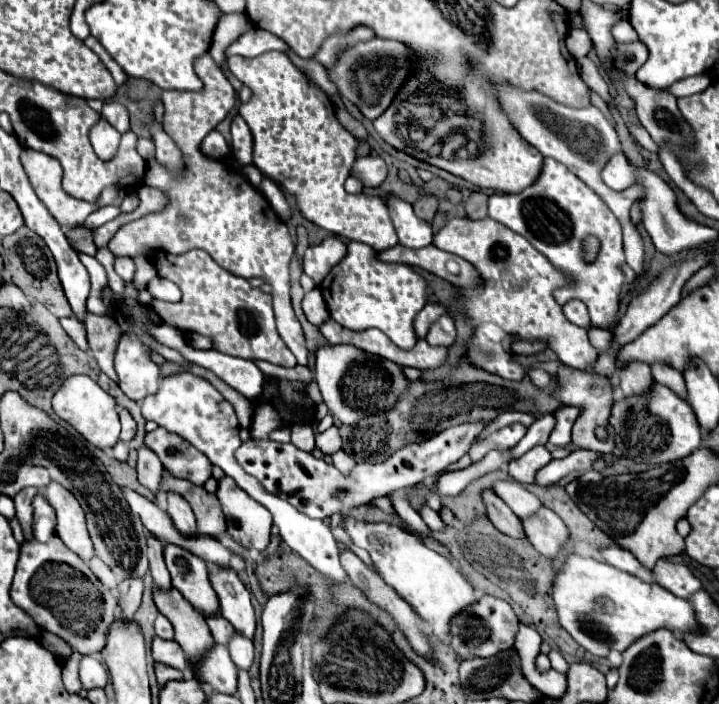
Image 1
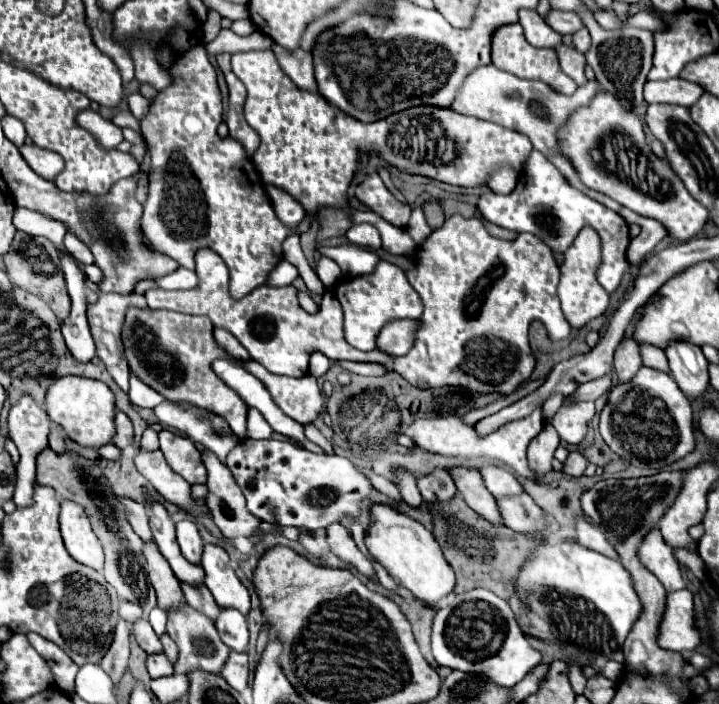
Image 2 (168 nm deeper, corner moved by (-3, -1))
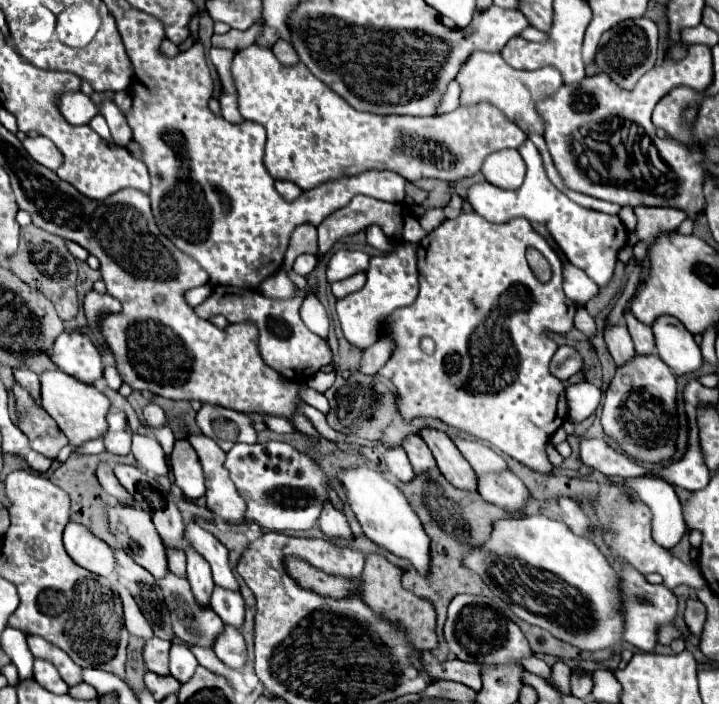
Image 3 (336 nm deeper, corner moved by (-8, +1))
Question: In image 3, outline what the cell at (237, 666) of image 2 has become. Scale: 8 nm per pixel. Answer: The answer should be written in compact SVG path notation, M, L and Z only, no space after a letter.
M226 624L214 642L214 652L226 666L230 666L234 670L242 668L246 662L246 656L248 656L242 632L238 628L232 628Z

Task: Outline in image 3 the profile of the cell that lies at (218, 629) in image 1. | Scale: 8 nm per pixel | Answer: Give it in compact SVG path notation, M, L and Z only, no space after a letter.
M164 548L166 550L166 560L168 560L168 570L174 572L176 576L186 576L186 554L184 548Z

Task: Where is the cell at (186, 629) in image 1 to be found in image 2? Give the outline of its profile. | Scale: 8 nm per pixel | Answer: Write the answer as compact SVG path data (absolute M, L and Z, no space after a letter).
M145 544L143 554L149 564L149 578L157 592L157 606L163 610L177 610L185 606L183 590L179 578L173 574L171 566L167 566L167 560L161 556L155 544Z

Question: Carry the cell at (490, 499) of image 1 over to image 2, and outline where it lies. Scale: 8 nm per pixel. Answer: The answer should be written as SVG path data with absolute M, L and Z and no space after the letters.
M453 468L451 476L455 480L457 490L465 498L465 502L483 518L491 520L491 524L503 524L499 518L499 508L495 506L495 498L483 486L483 478L477 470L465 470L465 468Z

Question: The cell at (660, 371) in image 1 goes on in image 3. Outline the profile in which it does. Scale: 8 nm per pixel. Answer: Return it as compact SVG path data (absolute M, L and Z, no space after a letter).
M624 312L624 320L626 320L626 328L632 336L632 342L634 342L634 350L636 354L654 354L656 352L656 344L654 344L654 338L652 338L652 328L642 324L640 320L634 318L632 312Z

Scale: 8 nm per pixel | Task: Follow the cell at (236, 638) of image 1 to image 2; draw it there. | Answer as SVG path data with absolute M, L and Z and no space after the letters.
M221 610L221 616L215 624L221 640L235 652L247 652L249 646L249 630L247 620L237 610Z

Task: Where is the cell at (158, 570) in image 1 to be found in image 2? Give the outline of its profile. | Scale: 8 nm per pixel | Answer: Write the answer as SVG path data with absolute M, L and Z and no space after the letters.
M125 500L125 512L127 512L127 520L131 522L135 534L141 536L143 542L153 542L147 510L145 510L141 504L133 502L133 500Z

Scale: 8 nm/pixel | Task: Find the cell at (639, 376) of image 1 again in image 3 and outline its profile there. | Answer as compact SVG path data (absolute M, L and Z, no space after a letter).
M606 322L604 324L604 332L610 332L606 336L606 346L608 346L608 352L612 354L614 362L618 366L626 364L636 354L628 330L622 324L610 324L610 322Z

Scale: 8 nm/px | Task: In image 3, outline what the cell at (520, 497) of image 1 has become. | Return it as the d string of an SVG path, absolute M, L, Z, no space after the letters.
M458 434L450 436L454 446L460 450L460 454L468 460L468 464L474 468L476 474L486 474L486 472L502 472L506 470L506 462L504 458L494 452L492 448L488 448L484 442L480 440L470 440Z

